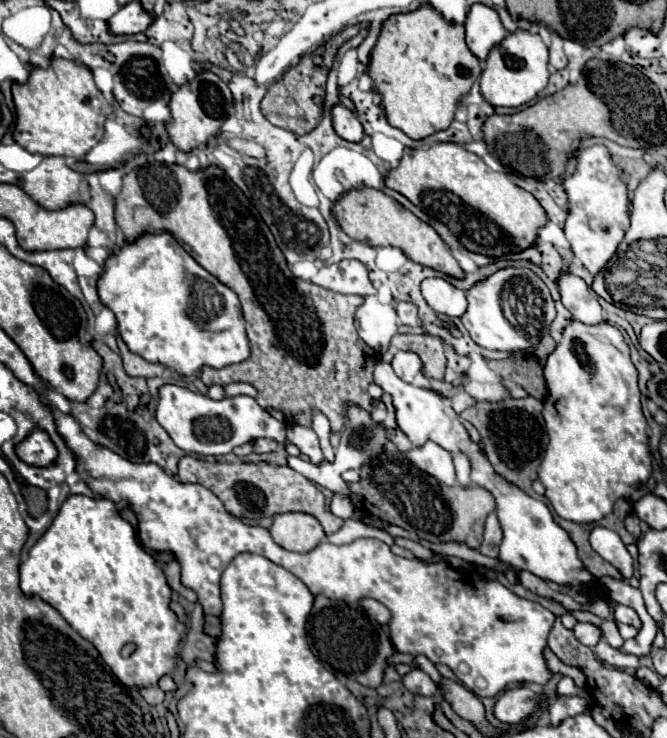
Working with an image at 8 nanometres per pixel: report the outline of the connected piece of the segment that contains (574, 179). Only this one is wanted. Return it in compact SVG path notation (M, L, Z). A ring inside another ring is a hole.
M590 146L590 148L580 148L574 152L576 158L576 170L572 176L566 176L562 182L562 188L568 196L568 218L564 222L564 234L572 246L574 256L584 264L584 268L590 274L598 274L606 262L614 256L618 244L624 240L624 234L630 226L630 216L628 216L628 184L622 180L622 168L612 160L610 152L606 146Z

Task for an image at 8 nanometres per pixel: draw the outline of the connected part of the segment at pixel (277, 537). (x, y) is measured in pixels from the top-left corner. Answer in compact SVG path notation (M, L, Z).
M286 512L276 514L270 534L276 544L292 552L308 552L318 542L326 540L324 528L312 514L304 512Z

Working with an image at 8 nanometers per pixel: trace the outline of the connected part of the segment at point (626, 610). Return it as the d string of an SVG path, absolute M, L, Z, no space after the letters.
M616 604L614 606L614 620L616 622L622 622L622 624L630 624L634 628L640 628L640 618L636 614L636 610L632 610L630 606L624 606L624 604Z

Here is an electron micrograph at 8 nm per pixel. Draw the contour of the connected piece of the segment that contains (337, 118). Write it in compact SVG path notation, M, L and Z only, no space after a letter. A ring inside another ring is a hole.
M334 104L332 108L332 122L334 122L334 130L338 132L340 138L348 140L348 142L360 142L364 136L364 128L360 124L360 120L356 118L356 114L342 106L342 104Z

